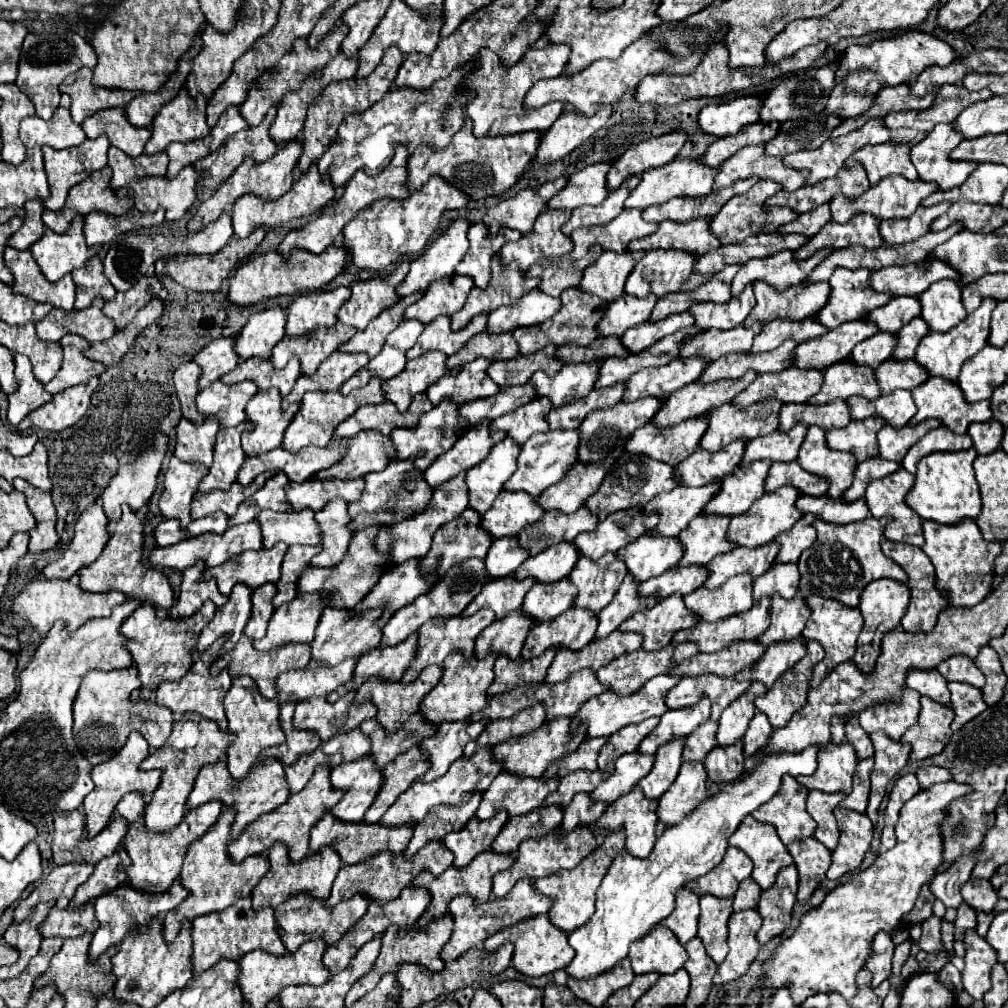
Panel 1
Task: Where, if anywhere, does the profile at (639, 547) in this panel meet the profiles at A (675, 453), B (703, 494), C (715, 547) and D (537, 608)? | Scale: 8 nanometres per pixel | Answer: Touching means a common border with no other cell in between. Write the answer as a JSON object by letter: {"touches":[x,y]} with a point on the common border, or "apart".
{"A":"apart","B":{"touches":[664,535]},"C":{"touches":[682,550]},"D":"apart"}

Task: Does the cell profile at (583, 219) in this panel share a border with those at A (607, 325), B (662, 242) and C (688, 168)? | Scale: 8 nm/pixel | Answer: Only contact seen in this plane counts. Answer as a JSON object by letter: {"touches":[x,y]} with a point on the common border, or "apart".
{"A":"apart","B":"apart","C":{"touches":[625,200]}}

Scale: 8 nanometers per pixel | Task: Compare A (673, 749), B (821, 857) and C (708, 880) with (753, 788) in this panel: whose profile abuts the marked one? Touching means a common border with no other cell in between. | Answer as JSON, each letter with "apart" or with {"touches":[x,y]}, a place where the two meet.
{"A":"apart","B":"apart","C":{"touches":[711,869]}}

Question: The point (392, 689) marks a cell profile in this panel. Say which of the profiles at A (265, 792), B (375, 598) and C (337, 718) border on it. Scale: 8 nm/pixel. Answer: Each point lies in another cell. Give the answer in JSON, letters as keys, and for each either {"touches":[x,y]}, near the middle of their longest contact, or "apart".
{"A":"apart","B":"apart","C":{"touches":[366,701]}}

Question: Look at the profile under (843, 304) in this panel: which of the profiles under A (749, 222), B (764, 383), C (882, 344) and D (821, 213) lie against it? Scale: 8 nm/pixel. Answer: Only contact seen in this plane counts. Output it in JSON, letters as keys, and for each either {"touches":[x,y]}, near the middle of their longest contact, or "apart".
{"A":"apart","B":"apart","C":"apart","D":"apart"}

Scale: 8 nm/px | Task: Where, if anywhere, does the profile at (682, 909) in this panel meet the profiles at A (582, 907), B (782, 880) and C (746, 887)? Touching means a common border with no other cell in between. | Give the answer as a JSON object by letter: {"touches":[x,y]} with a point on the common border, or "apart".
{"A":"apart","B":"apart","C":"apart"}

